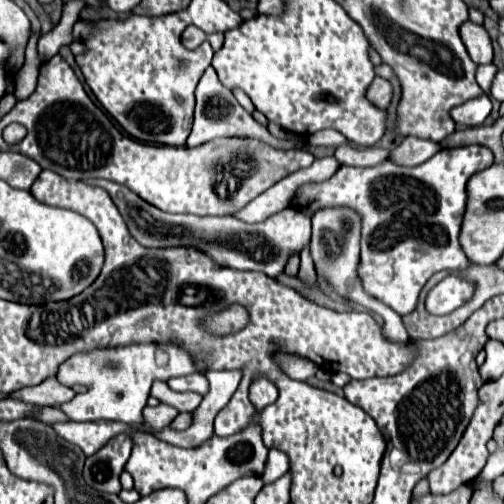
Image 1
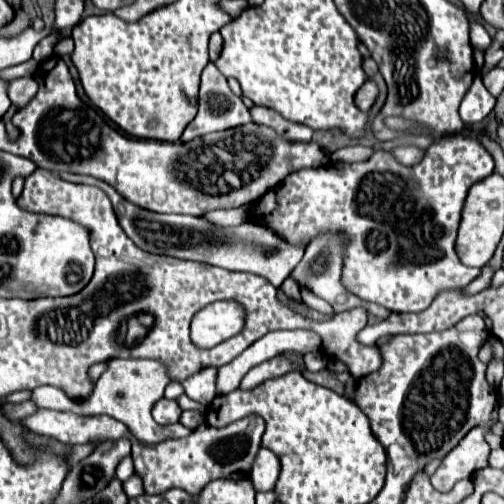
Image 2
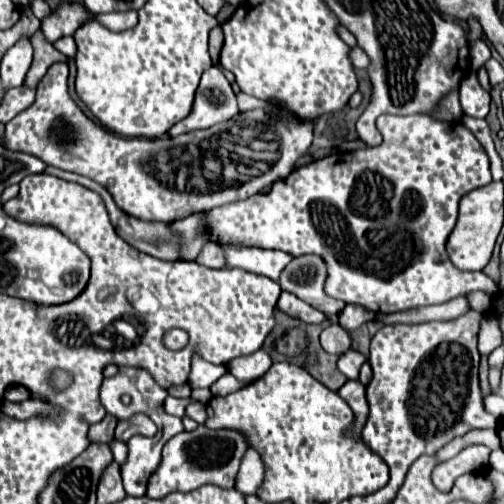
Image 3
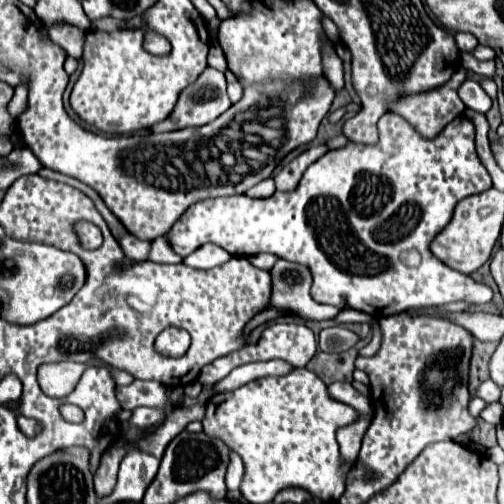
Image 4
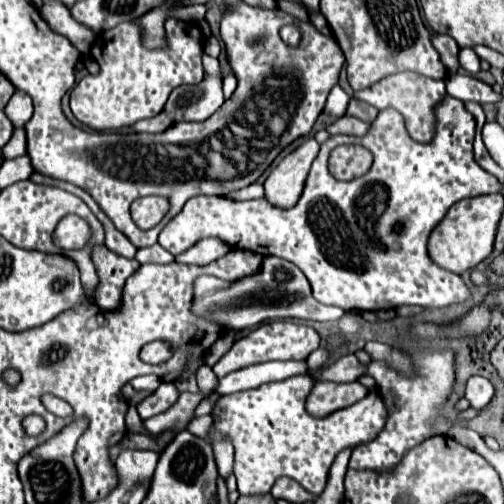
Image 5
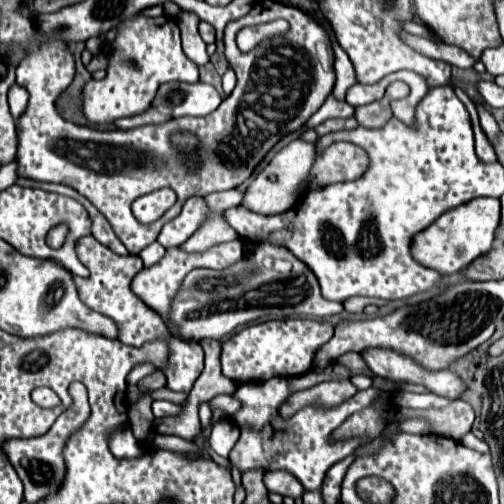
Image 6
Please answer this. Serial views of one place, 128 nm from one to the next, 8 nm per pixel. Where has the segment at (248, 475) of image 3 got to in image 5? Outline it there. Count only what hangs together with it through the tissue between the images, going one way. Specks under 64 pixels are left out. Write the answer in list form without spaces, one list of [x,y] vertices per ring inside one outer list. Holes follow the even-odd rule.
[[[228,440],[222,442],[212,442],[214,448],[214,456],[216,456],[216,466],[220,476],[226,480],[232,474],[232,466],[234,466],[234,448]]]

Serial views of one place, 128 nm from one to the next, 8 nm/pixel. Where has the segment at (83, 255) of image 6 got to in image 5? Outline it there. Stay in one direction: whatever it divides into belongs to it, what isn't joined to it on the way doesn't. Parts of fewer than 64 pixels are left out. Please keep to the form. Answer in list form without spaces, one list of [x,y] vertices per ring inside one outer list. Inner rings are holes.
[[[96,246],[92,252],[92,260],[98,270],[98,290],[94,302],[102,310],[114,310],[120,304],[120,294],[126,278],[138,270],[138,260],[120,258],[118,254],[110,252],[106,246]]]

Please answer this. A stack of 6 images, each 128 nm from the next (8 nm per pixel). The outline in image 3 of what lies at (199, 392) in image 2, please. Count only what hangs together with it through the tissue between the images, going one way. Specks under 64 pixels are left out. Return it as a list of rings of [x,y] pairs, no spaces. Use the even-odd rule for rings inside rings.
[[[194,355],[188,384],[192,390],[194,388],[210,388],[222,374],[226,374],[226,366],[210,364],[210,362],[202,360],[199,355]]]

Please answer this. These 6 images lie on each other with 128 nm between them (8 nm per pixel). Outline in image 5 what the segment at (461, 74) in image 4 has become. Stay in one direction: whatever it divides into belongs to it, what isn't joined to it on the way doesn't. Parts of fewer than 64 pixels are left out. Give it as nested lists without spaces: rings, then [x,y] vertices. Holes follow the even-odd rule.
[[[400,72],[394,76],[383,78],[366,90],[354,93],[354,98],[376,106],[378,110],[394,108],[404,116],[406,128],[410,136],[418,142],[430,142],[436,134],[436,106],[446,98],[446,84],[444,80],[432,80],[424,78],[414,72]]]

